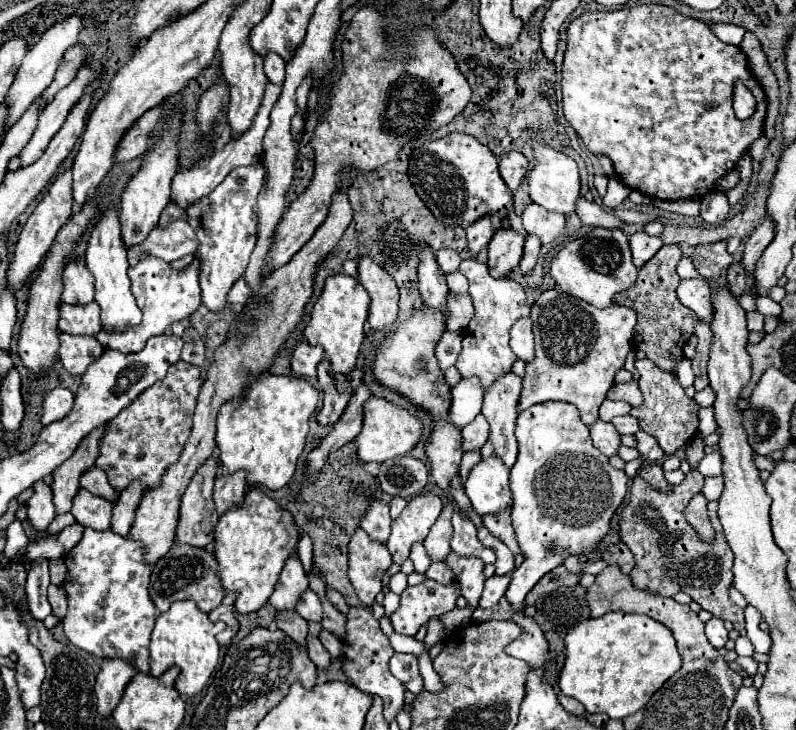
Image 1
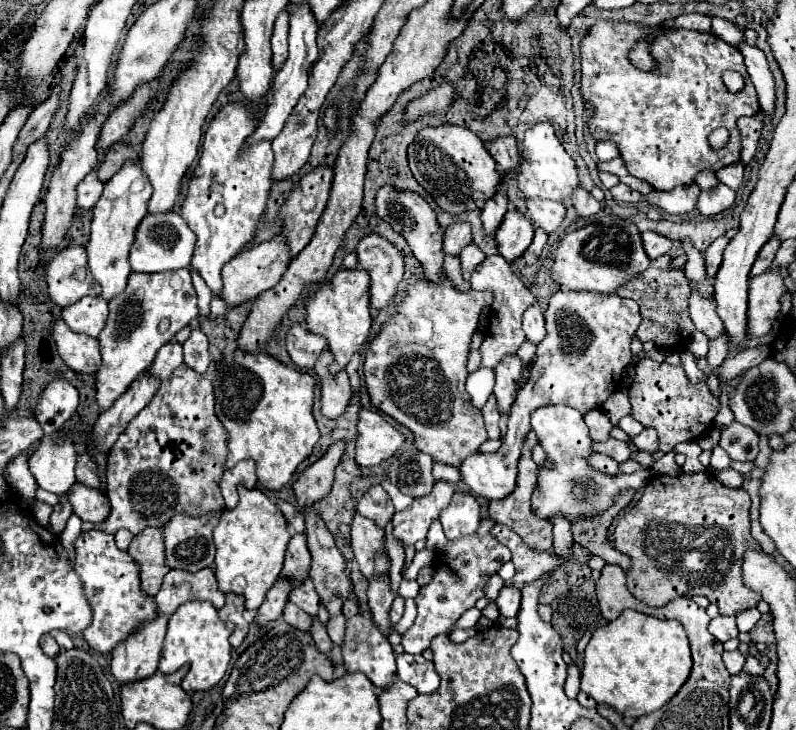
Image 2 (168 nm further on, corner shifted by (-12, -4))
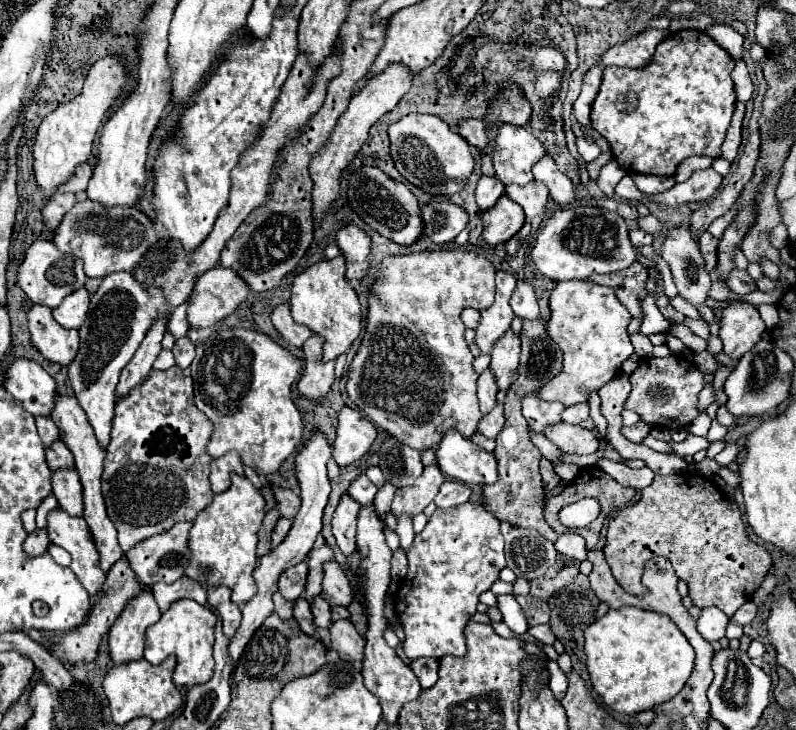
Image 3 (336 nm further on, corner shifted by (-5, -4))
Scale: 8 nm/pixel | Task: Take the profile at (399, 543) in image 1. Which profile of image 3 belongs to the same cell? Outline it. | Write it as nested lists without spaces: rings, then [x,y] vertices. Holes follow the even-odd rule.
[[[436,463],[426,465],[424,473],[412,485],[396,489],[396,495],[392,499],[392,513],[396,517],[400,513],[410,513],[412,517],[416,513],[422,513],[424,507],[436,497],[438,489],[444,481],[446,481],[446,477]]]

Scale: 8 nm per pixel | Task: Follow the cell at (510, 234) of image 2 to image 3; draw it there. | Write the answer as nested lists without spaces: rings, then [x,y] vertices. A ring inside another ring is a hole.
[[[502,195],[490,211],[480,213],[482,225],[484,225],[484,241],[492,247],[498,243],[506,243],[512,235],[516,235],[524,223],[524,211],[518,203],[508,199],[508,195]]]

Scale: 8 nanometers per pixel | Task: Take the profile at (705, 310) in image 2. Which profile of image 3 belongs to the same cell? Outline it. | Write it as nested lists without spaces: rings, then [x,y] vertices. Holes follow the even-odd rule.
[[[678,225],[666,231],[662,259],[670,265],[672,279],[684,299],[698,305],[708,297],[712,281],[704,269],[706,263],[700,253],[698,239],[692,235],[690,227]]]

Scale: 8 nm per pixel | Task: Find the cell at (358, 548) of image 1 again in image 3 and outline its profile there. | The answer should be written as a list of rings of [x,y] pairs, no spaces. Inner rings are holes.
[[[344,493],[340,497],[340,503],[332,515],[332,533],[336,537],[336,543],[344,555],[350,555],[354,551],[356,541],[356,517],[358,517],[358,503]]]

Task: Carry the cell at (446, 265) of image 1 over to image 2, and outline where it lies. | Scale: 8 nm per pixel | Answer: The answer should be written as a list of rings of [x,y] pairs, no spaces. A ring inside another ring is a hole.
[[[455,223],[453,227],[445,229],[443,251],[447,255],[459,257],[463,247],[467,247],[469,243],[471,243],[471,227],[469,227],[469,223]]]

